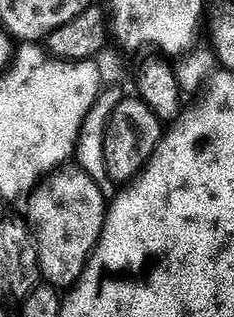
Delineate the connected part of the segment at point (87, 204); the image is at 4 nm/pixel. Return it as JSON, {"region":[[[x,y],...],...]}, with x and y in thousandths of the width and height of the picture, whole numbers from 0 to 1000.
{"region":[[[252,530],[124,615],[124,710],[162,767],[171,845],[192,899],[252,921],[333,899],[444,732],[462,625],[436,615],[419,574],[350,536]]]}

